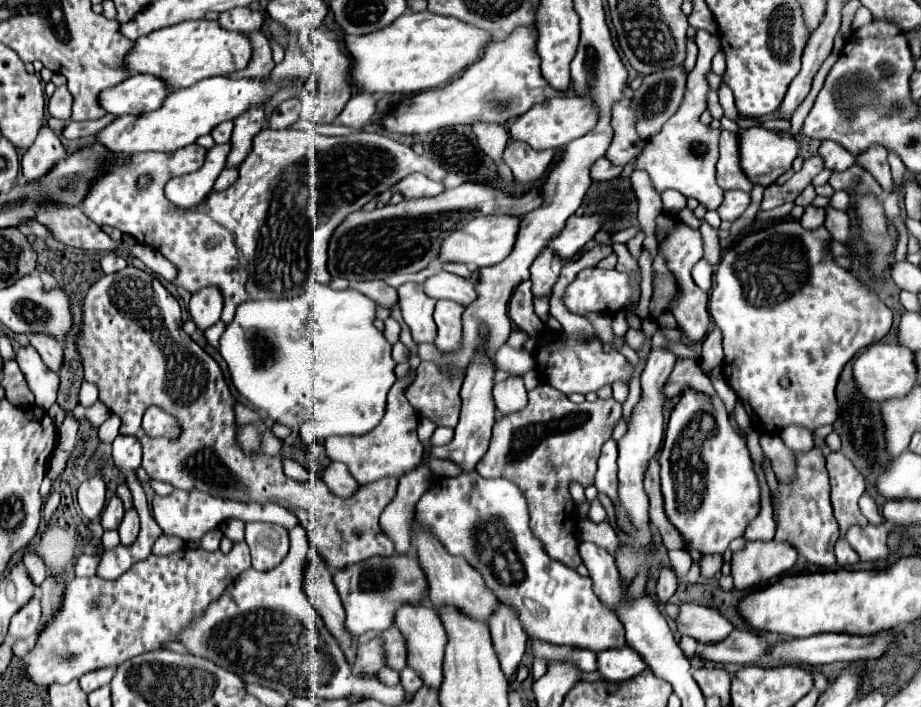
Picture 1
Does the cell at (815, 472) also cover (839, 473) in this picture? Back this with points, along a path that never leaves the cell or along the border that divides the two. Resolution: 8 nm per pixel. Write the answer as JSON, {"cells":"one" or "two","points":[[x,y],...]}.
{"cells":"two","points":[[825,457],[831,485],[831,504],[834,517],[839,523],[840,538]]}

